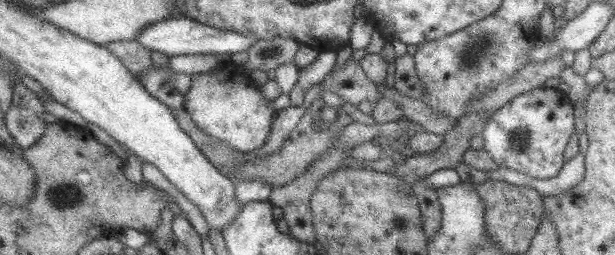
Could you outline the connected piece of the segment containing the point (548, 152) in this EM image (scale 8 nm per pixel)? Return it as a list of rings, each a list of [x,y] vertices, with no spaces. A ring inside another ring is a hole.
[[[537,87],[514,96],[508,103],[492,112],[492,116],[486,120],[482,128],[481,136],[483,149],[499,166],[524,173],[534,179],[548,179],[554,177],[564,165],[562,152],[572,132],[574,132],[573,105],[570,104],[567,94],[556,88]]]

